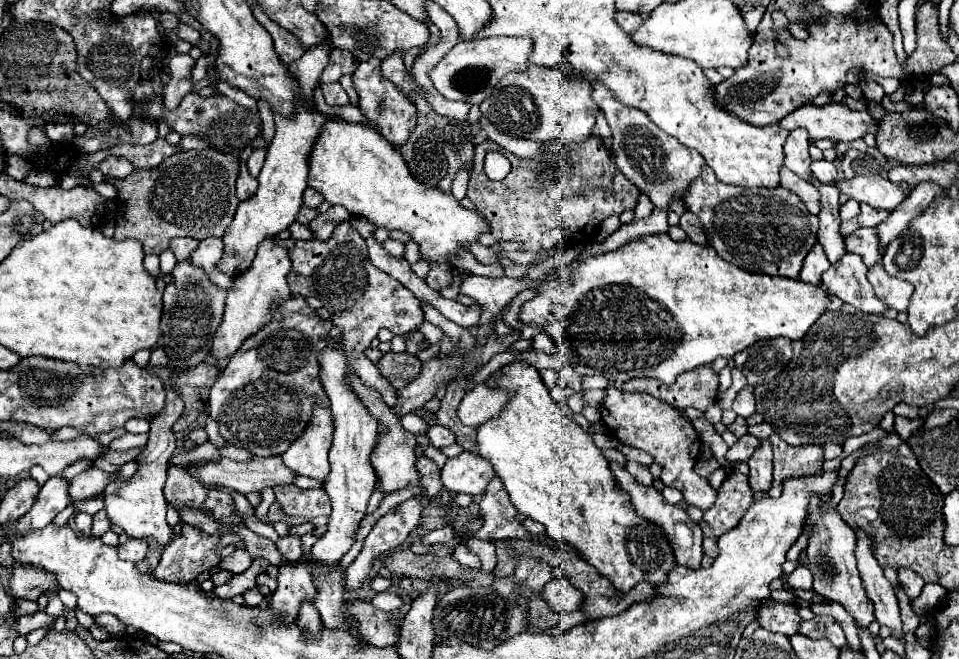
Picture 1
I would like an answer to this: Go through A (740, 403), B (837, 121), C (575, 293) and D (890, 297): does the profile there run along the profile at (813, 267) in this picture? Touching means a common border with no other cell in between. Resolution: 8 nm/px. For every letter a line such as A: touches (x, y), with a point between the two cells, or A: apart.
A: apart
B: apart
C: touches (808, 282)
D: apart

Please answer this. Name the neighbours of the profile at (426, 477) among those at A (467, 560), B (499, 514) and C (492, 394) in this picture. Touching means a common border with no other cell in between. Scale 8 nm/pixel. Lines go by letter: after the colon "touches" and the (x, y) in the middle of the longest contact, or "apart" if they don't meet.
A: apart
B: apart
C: apart

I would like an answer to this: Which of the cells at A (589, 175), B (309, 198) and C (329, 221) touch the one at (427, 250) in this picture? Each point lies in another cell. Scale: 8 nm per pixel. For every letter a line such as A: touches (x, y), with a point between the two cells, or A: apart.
A: touches (485, 218)
B: touches (317, 191)
C: touches (343, 207)

